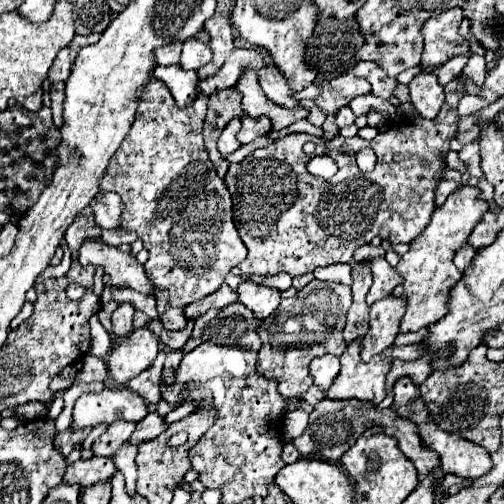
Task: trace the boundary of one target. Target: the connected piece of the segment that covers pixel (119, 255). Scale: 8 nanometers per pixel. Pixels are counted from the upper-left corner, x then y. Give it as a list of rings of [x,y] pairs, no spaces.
[[[87,239],[87,243],[79,247],[77,261],[81,265],[101,267],[111,277],[111,285],[115,287],[129,287],[145,295],[155,295],[143,265],[139,265],[133,255],[123,253],[117,247],[109,247],[101,239]]]

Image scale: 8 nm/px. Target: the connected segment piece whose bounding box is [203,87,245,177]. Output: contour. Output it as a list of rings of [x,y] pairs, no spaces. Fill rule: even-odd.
[[[223,89],[215,95],[209,97],[209,107],[207,107],[207,117],[205,117],[205,127],[203,127],[203,137],[205,137],[205,149],[209,153],[211,163],[215,165],[215,171],[219,177],[225,177],[229,163],[219,155],[217,151],[217,139],[223,127],[235,117],[243,117],[245,111],[241,107],[241,95],[237,89]]]

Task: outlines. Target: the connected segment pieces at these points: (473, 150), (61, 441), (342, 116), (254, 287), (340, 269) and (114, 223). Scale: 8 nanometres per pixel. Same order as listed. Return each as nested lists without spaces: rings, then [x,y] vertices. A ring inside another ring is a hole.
[[[469,143],[459,151],[459,159],[465,163],[471,177],[483,177],[483,171],[479,167],[479,147],[477,143]]]
[[[63,431],[63,433],[57,433],[55,437],[55,445],[57,449],[67,457],[73,449],[75,449],[75,439],[79,439],[79,431]]]
[[[343,107],[335,116],[335,123],[337,123],[339,129],[351,125],[353,121],[355,121],[355,115],[353,115],[353,111],[349,107]]]
[[[245,281],[237,287],[237,295],[239,301],[253,311],[255,319],[267,319],[277,307],[279,307],[279,289],[271,289],[271,287],[261,287],[257,283]]]
[[[329,265],[315,269],[315,279],[351,285],[351,265]]]
[[[99,189],[99,193],[95,195],[95,205],[93,205],[93,215],[95,215],[95,223],[101,229],[119,229],[123,203],[119,199],[119,195],[111,193],[111,191],[103,191]]]

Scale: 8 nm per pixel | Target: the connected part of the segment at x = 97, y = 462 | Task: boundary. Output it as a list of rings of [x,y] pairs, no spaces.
[[[91,457],[87,461],[79,459],[71,463],[63,475],[67,483],[77,483],[81,487],[89,487],[101,481],[109,481],[115,473],[115,465],[111,457]]]

